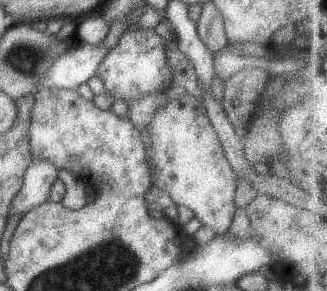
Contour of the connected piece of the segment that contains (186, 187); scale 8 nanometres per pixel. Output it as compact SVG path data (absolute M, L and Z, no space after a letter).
M188 93L166 102L151 118L146 129L151 141L151 163L155 168L155 185L166 193L176 206L184 205L191 209L193 217L204 225L210 227L217 235L223 235L232 225L232 217L236 210L234 204L234 191L237 177L231 166L227 163L220 139L209 123L205 109L201 107L193 96Z

